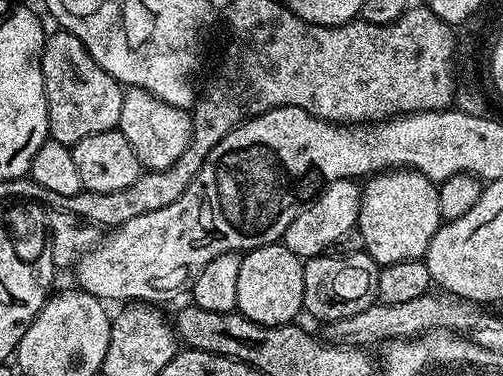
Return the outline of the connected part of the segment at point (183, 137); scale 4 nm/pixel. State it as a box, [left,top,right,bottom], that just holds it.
[119,88,192,172]

